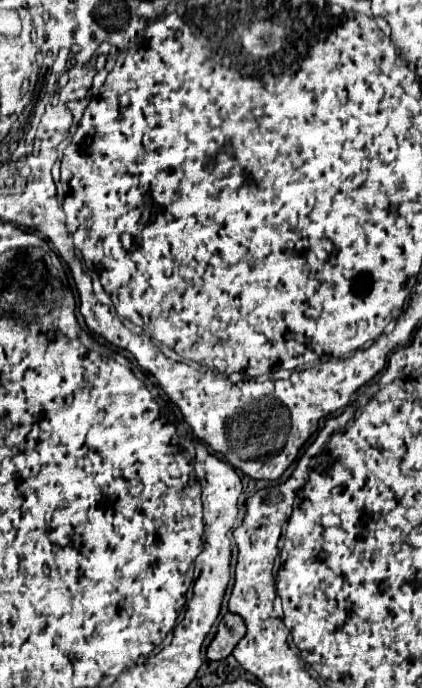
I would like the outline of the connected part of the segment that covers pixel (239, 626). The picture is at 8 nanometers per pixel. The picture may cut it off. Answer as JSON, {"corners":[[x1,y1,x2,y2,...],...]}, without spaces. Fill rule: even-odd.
{"corners":[[227,612,219,626,217,626,217,634,211,640,211,644,207,646,207,658,209,660,223,660,227,658,233,648,237,646,237,642,243,638,245,634,245,622,241,616]]}

